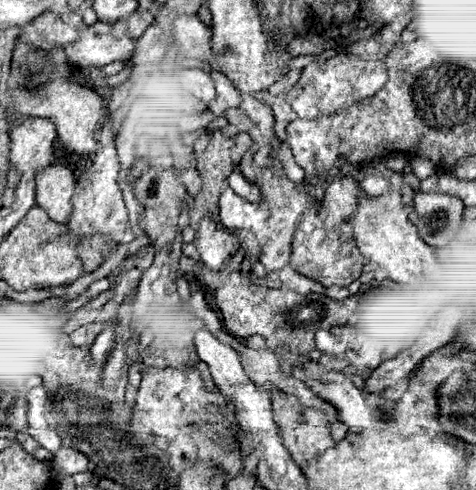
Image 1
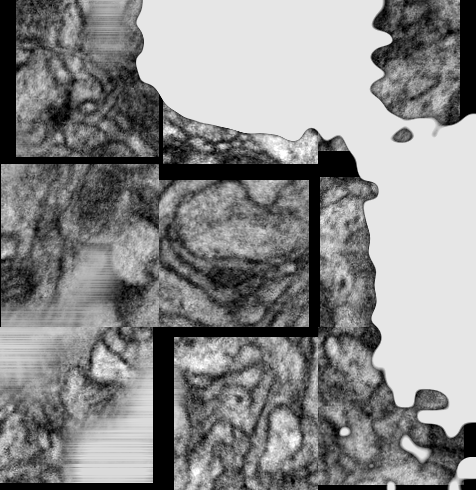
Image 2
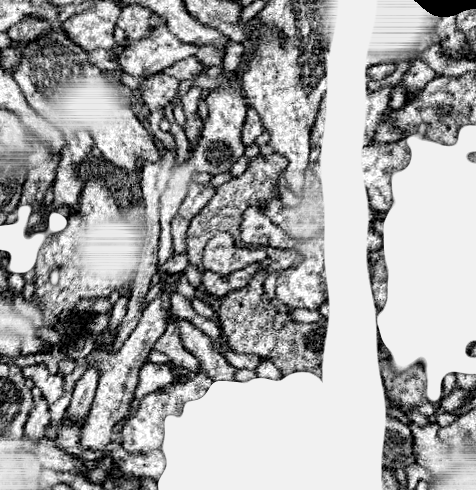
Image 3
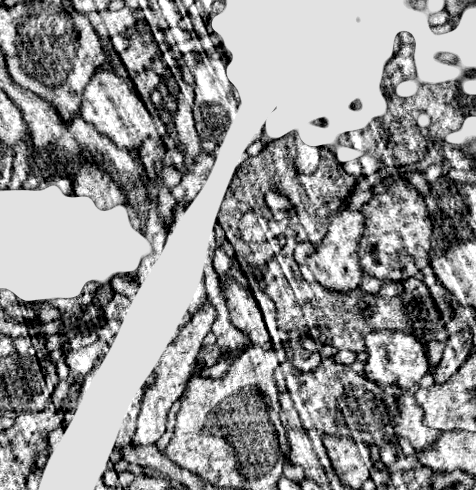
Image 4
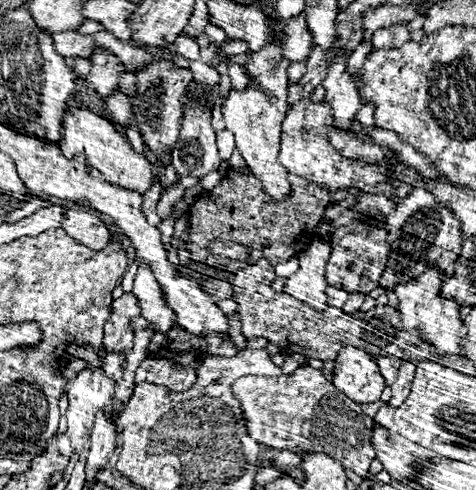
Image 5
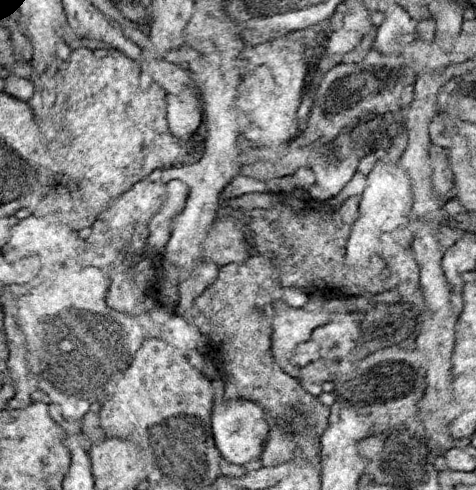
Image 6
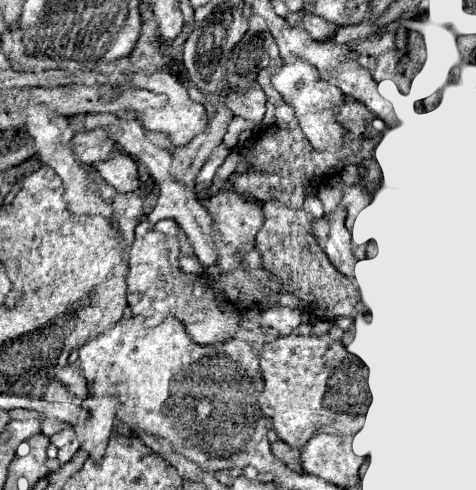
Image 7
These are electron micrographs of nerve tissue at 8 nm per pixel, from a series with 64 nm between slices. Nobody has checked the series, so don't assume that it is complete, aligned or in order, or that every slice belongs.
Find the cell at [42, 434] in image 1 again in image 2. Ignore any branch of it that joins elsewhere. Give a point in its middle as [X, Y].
[75, 66]

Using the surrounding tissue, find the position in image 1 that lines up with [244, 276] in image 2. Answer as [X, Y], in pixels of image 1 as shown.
[62, 303]

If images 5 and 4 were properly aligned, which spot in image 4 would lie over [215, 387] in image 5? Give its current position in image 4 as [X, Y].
[257, 378]

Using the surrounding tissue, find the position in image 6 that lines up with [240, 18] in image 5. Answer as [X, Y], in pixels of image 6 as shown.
[462, 120]

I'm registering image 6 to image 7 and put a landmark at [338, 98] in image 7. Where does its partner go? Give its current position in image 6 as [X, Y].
[404, 244]

